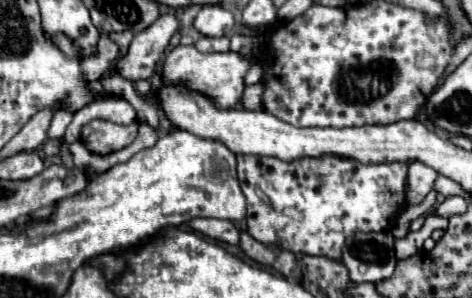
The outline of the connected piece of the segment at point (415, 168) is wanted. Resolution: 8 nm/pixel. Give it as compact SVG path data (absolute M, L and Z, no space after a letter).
M420 161L410 163L408 167L408 181L406 181L406 201L410 205L418 205L424 201L424 197L430 193L434 179L436 179L436 171L426 167Z

